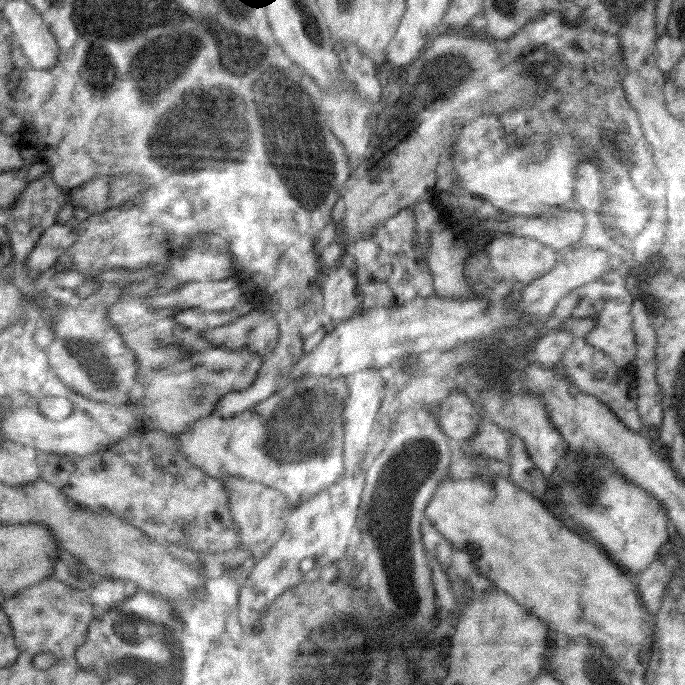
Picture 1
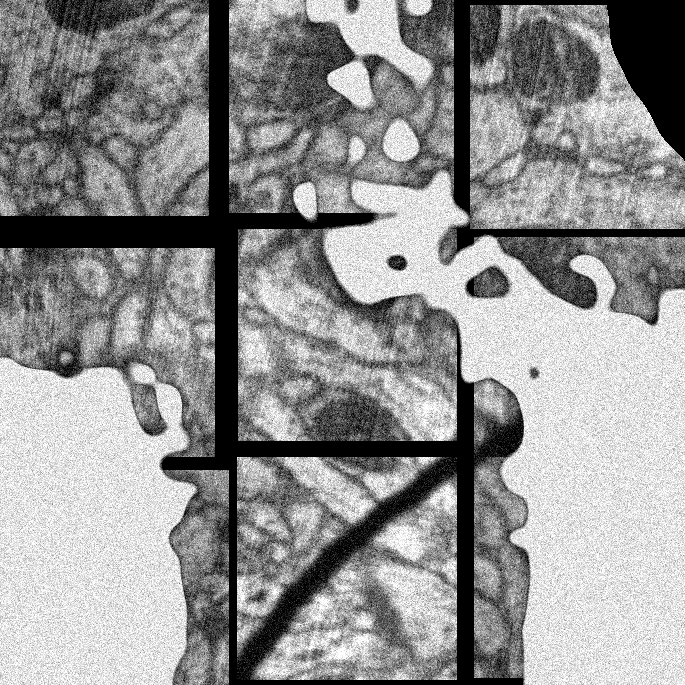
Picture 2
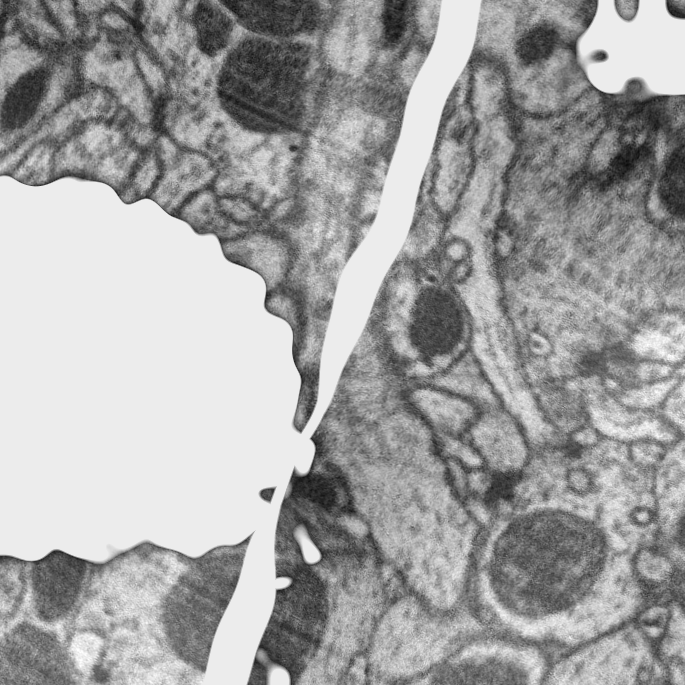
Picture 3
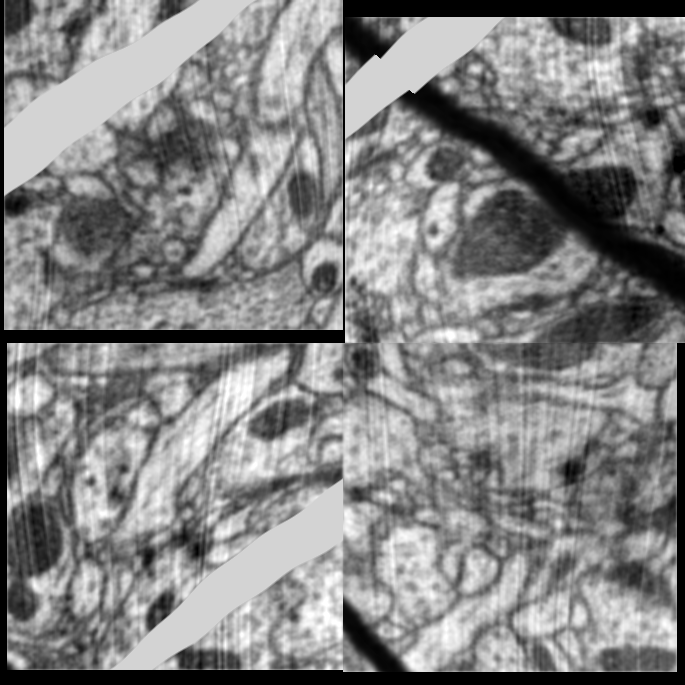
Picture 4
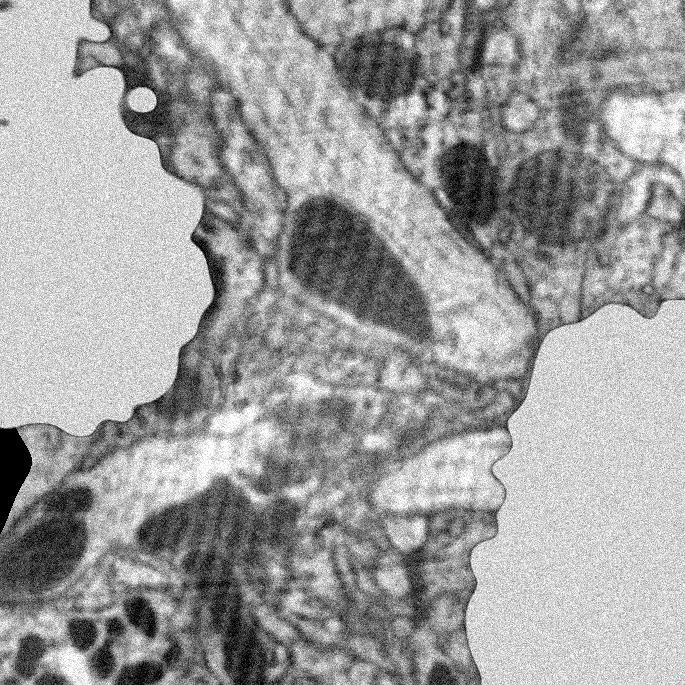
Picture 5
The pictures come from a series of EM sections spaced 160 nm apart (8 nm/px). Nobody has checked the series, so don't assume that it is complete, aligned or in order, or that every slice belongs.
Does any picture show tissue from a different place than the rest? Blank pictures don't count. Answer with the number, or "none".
4

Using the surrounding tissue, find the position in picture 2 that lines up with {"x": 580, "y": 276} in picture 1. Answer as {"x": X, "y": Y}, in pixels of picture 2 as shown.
{"x": 53, "y": 168}

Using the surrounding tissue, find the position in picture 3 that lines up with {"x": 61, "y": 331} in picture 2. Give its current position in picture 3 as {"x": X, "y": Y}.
{"x": 531, "y": 293}

